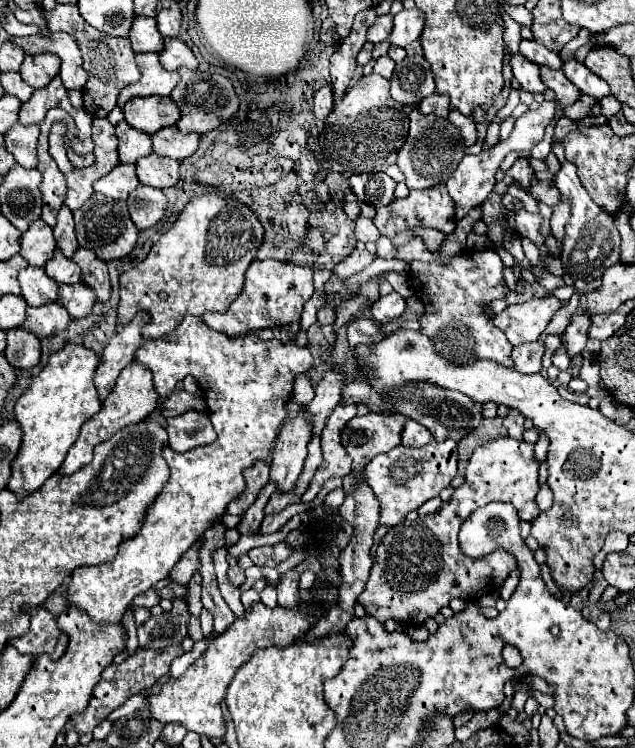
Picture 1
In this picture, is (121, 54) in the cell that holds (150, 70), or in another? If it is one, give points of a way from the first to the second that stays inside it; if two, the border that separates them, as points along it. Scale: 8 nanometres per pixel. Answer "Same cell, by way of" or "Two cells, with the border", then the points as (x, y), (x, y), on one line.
Two cells, with the border (117, 106), (119, 91), (140, 79), (140, 71), (135, 61), (136, 53)

